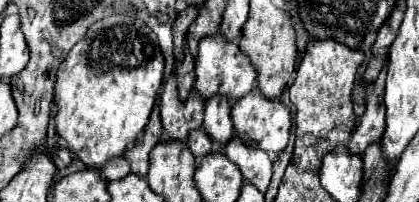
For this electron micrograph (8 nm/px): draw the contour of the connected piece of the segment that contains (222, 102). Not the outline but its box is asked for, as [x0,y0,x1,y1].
[202,97,234,145]

